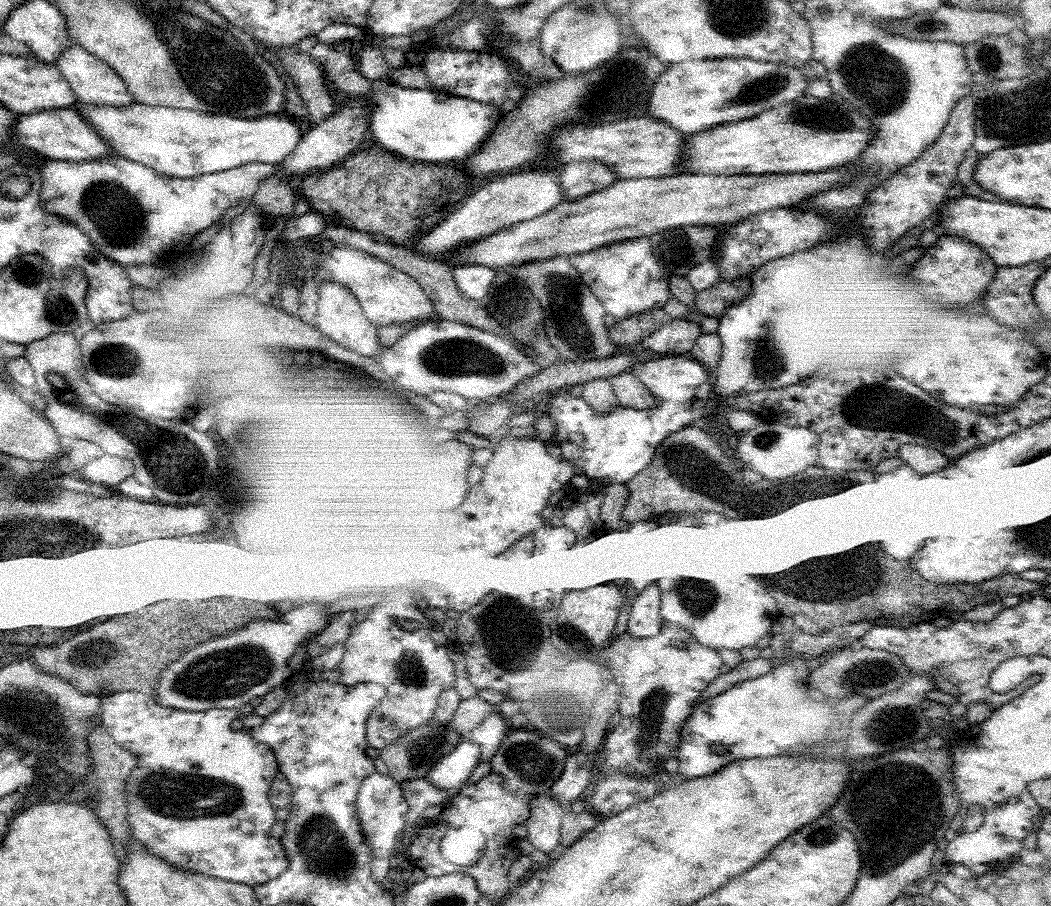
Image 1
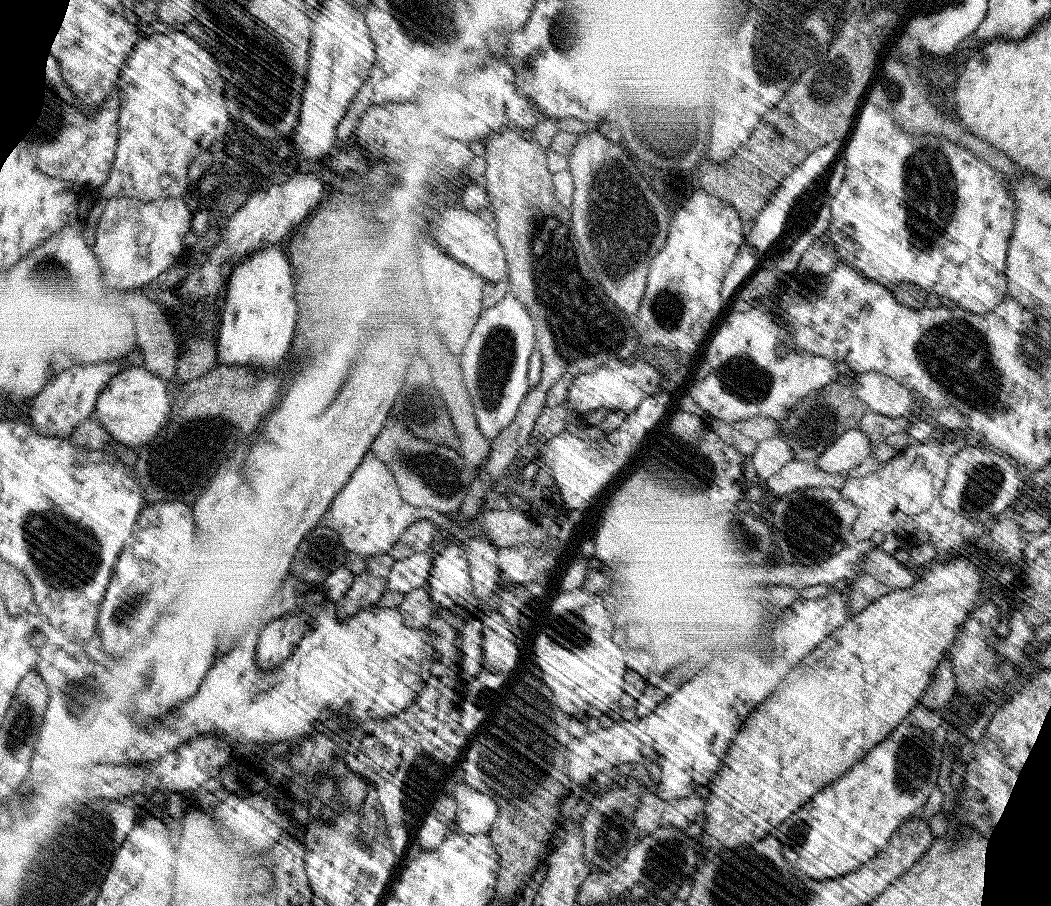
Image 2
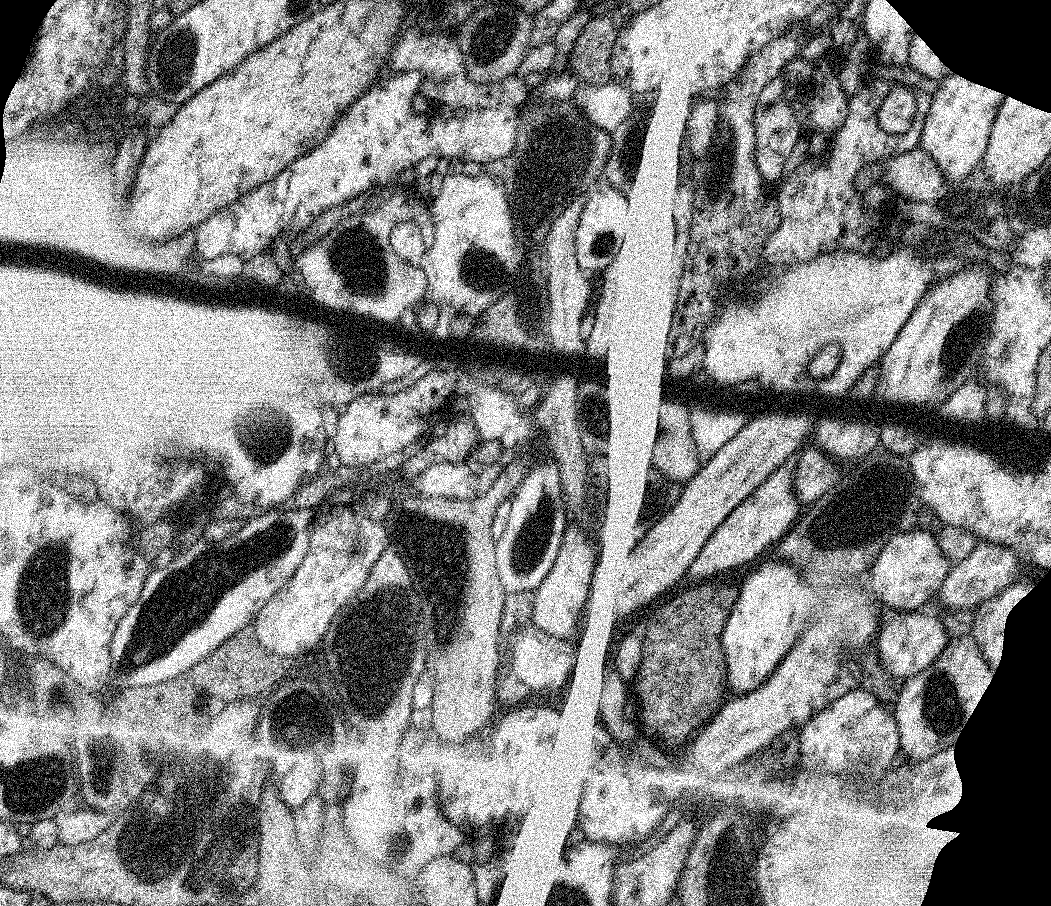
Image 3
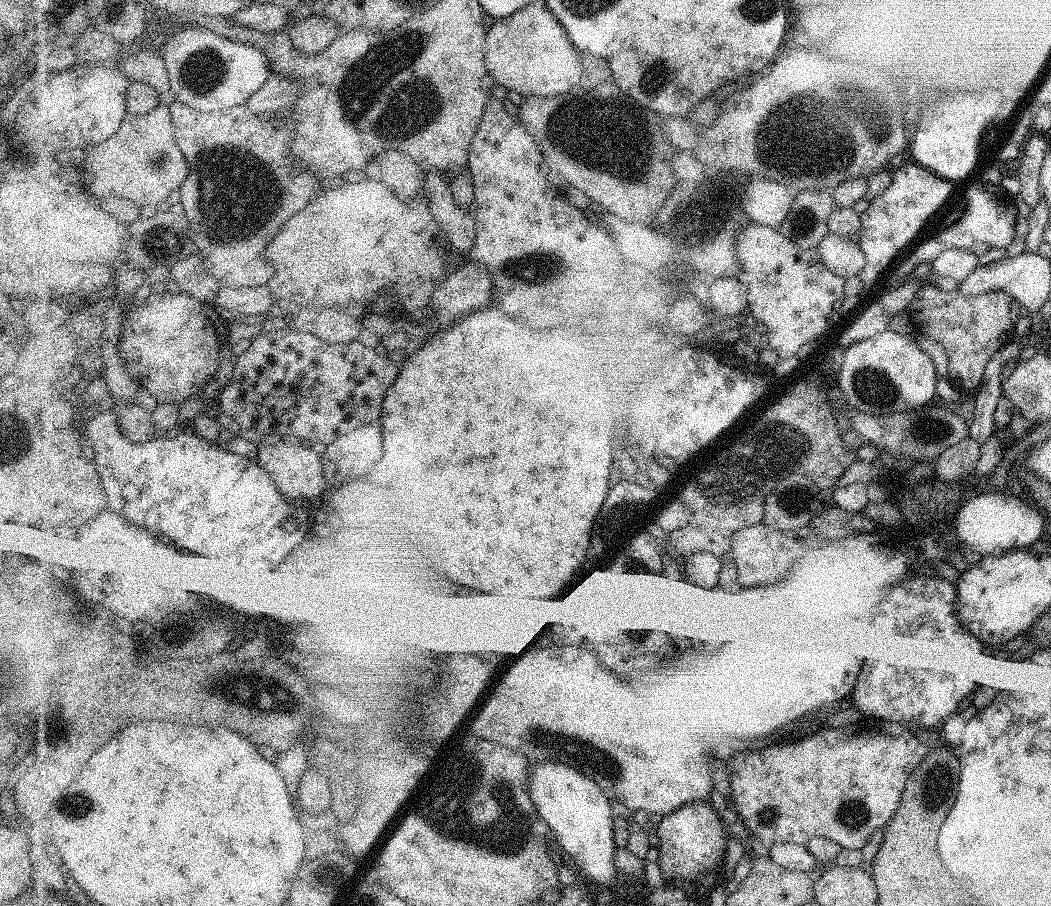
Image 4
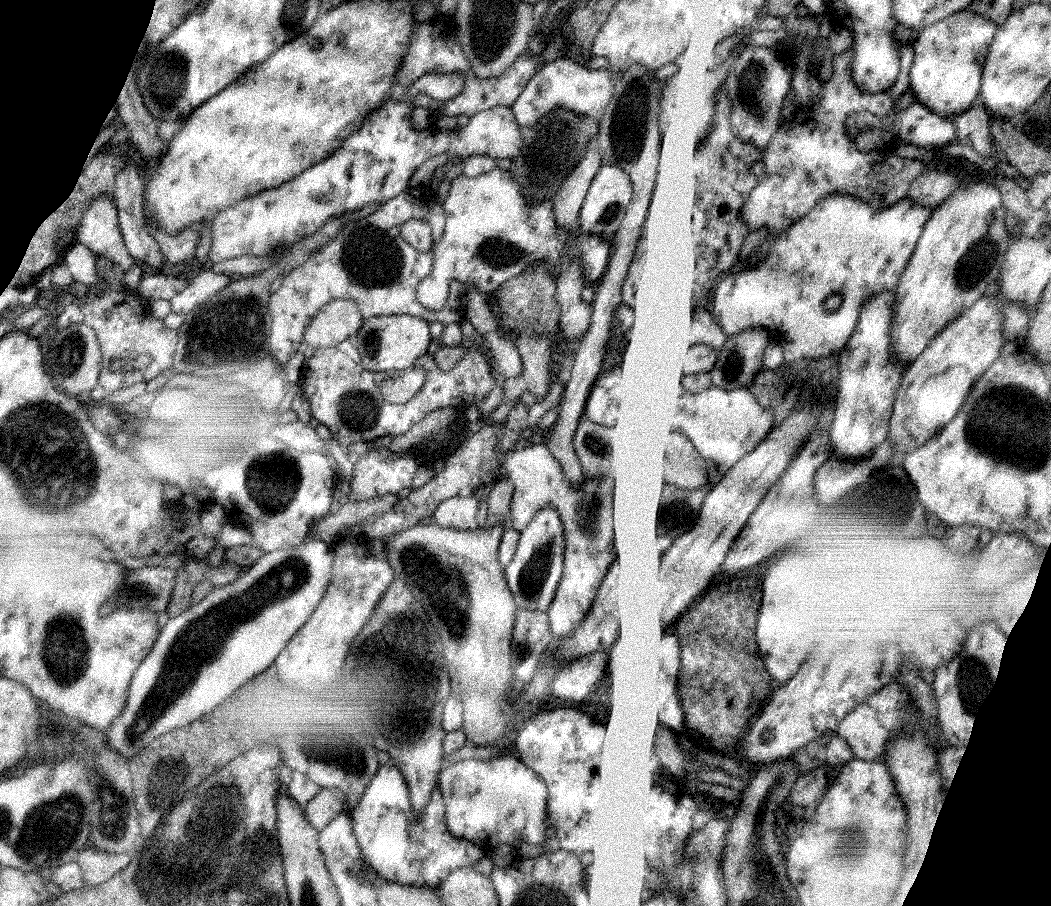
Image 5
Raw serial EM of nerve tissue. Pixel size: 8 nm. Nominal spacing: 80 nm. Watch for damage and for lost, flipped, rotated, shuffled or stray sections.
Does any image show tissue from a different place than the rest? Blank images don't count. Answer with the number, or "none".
4

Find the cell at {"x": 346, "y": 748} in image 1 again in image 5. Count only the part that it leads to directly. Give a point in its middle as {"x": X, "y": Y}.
{"x": 32, "y": 465}

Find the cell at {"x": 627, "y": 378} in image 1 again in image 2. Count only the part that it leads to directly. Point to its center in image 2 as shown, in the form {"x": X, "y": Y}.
{"x": 482, "y": 552}

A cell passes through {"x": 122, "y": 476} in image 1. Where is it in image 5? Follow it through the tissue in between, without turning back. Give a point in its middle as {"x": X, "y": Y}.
{"x": 321, "y": 810}

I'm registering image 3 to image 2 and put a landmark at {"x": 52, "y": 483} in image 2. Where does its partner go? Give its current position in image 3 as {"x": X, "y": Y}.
{"x": 1005, "y": 499}

